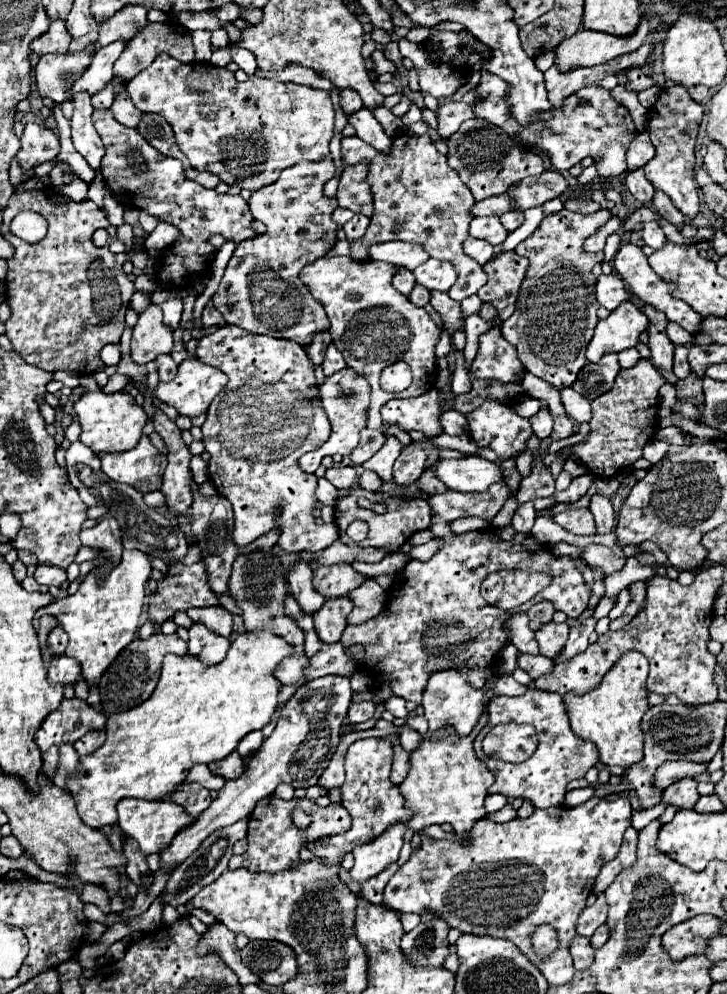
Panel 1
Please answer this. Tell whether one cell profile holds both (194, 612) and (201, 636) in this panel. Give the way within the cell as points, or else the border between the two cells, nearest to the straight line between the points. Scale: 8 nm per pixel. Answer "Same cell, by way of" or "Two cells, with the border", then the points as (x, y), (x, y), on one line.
Two cells, with the border (194, 622), (204, 623), (205, 627), (212, 628), (212, 630), (214, 632), (217, 632), (219, 635), (224, 635), (225, 637), (229, 638)

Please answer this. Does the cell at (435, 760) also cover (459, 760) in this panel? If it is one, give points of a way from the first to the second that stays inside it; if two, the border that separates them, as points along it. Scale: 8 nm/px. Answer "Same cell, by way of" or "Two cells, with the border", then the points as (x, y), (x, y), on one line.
Same cell, by way of (447, 759)

